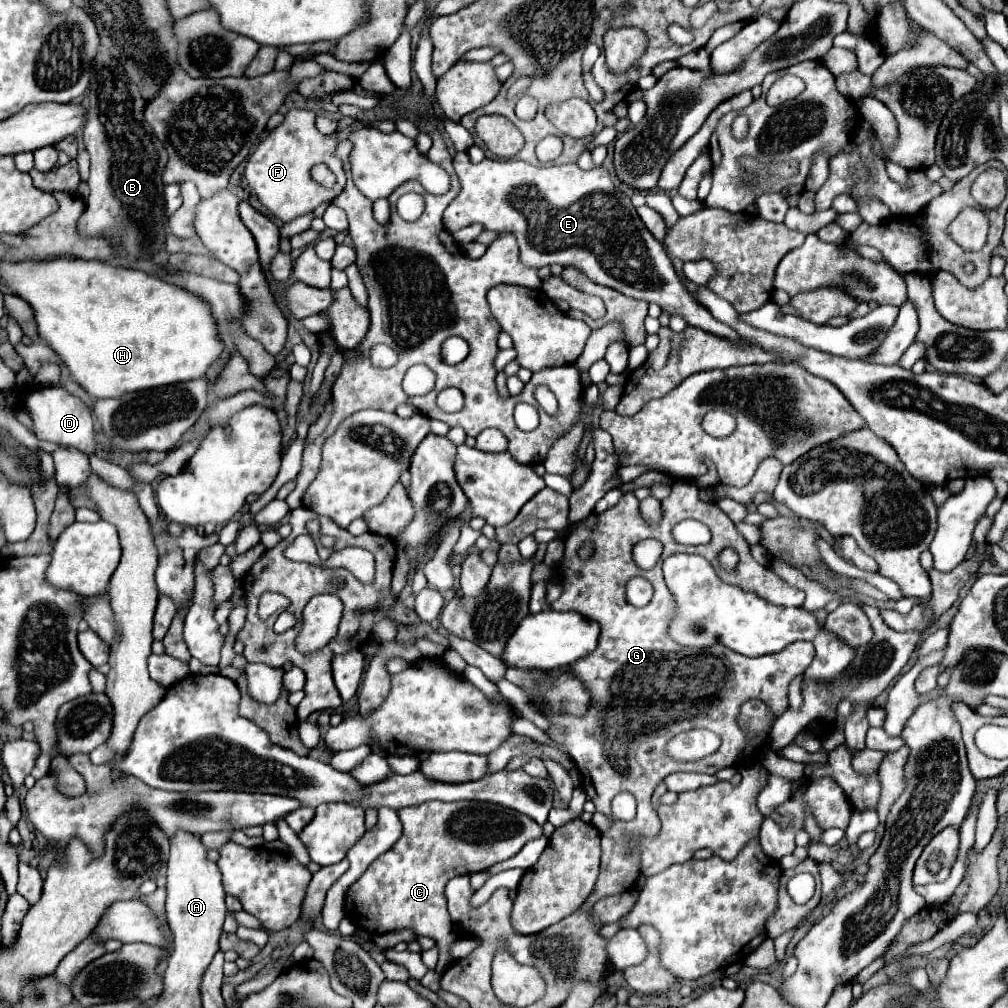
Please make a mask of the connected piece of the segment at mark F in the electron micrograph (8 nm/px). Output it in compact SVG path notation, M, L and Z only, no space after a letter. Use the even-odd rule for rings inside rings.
M292 108L286 114L284 122L266 134L266 138L256 146L250 160L246 162L244 176L248 184L256 192L258 200L284 224L304 216L306 212L312 212L312 208L318 208L324 202L332 202L340 194L340 190L344 190L346 184L342 162L334 156L338 140L334 136L320 134L314 126L314 118L316 114L312 110ZM314 164L326 164L336 174L336 186L332 190L324 190L316 186L314 180L310 180L310 168ZM304 194L308 200L306 204Z

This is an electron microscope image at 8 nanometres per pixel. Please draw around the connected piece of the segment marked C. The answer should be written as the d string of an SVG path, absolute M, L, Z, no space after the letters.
M430 800L418 806L410 808L400 808L398 818L404 826L404 832L400 840L388 850L384 856L379 856L368 866L368 870L348 888L346 892L346 916L356 922L366 932L372 934L384 934L400 928L412 928L418 936L430 936L436 946L438 946L438 964L436 972L444 974L448 964L452 962L450 956L450 944L456 940L456 932L452 928L452 918L446 910L446 898L444 898L444 886L450 878L462 876L462 874L472 874L490 868L492 864L498 864L502 860L508 860L516 856L522 846L530 838L538 838L542 834L542 826L536 824L532 818L510 810L502 808L498 804L490 802L440 802L440 800Z

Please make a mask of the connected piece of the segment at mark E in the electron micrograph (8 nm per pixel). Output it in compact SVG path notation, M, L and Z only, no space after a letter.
M466 152L454 154L454 172L460 180L460 192L444 210L444 228L454 234L470 224L482 224L484 230L494 232L512 232L518 238L520 258L526 266L576 266L584 272L592 282L600 286L608 286L612 290L620 290L626 296L656 302L662 312L668 316L680 316L686 320L688 326L706 330L718 338L726 338L730 342L740 344L742 338L726 324L712 318L704 306L700 306L692 294L684 288L682 280L672 268L670 258L664 252L664 246L654 240L654 236L644 228L636 208L632 206L630 198L620 194L610 174L604 168L594 168L590 172L580 170L576 164L562 164L552 168L540 168L524 160L490 160L484 158L480 164L472 164Z

